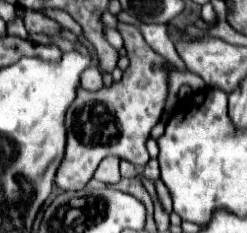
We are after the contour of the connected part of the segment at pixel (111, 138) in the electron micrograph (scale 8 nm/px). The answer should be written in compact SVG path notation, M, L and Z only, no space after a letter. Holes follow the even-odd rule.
M118 24L120 34L124 36L124 46L128 50L130 66L124 72L120 82L114 82L110 88L102 88L98 92L86 92L80 88L72 108L66 116L68 128L68 144L66 156L60 164L56 174L56 186L62 190L82 190L88 180L94 176L100 160L104 156L118 156L134 166L146 166L150 154L146 150L146 142L150 138L150 130L158 124L166 98L168 98L168 78L170 78L170 62L154 52L140 30L132 24ZM100 104L104 106L106 114L112 118L114 126L102 126L100 132Z

